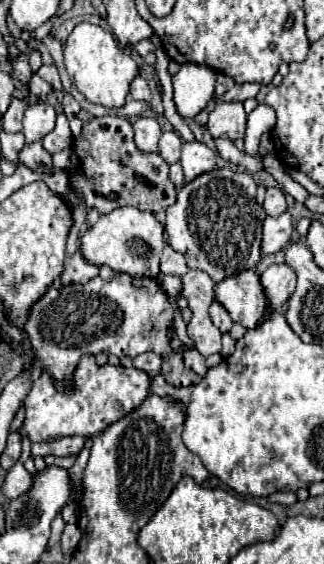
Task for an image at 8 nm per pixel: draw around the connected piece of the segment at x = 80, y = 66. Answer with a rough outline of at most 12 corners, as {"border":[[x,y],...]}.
{"border":[[79,23],[65,67],[89,103],[119,109],[137,63],[99,25]]}

